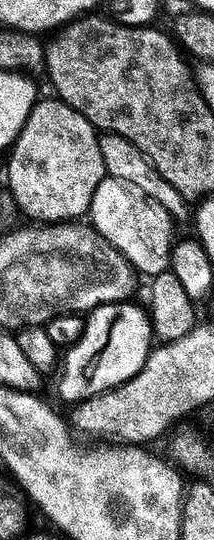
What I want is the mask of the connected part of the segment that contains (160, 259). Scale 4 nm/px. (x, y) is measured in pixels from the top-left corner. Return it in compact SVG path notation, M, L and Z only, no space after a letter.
M105 176L94 193L88 219L99 235L122 252L141 276L148 275L147 278L153 279L171 270L176 220L143 188L127 180Z

